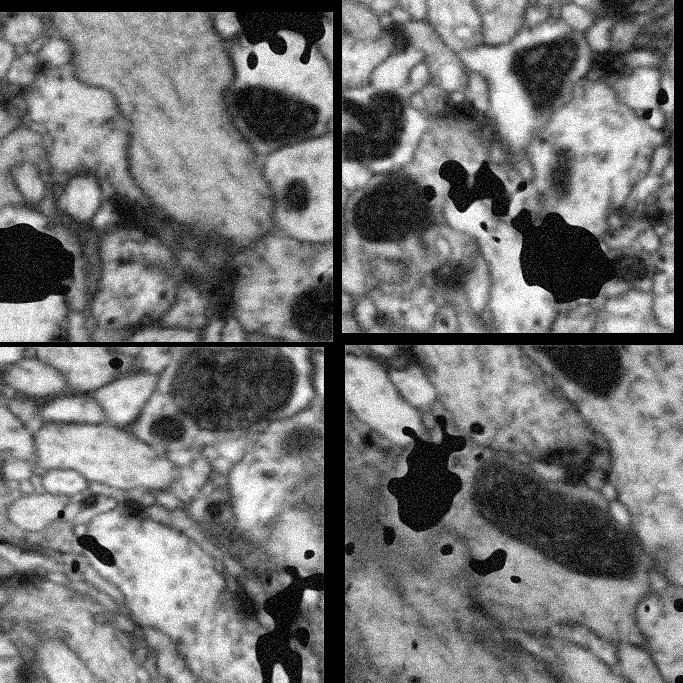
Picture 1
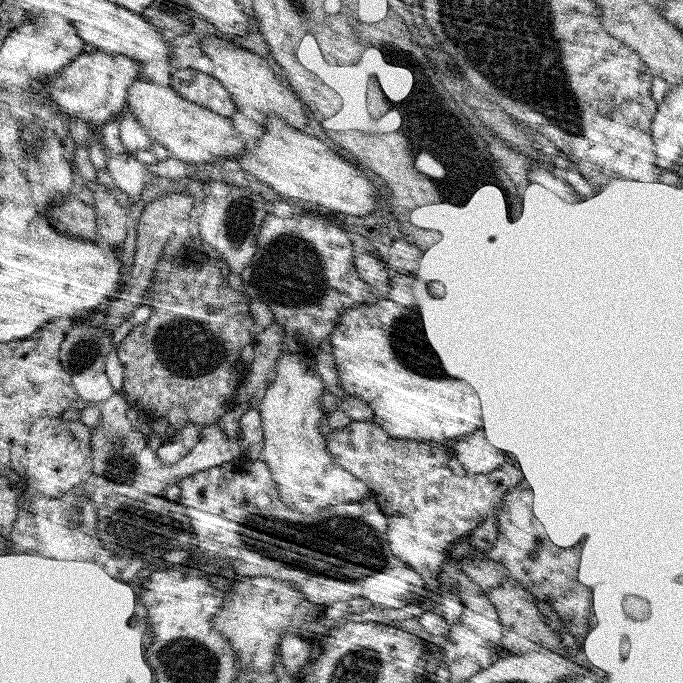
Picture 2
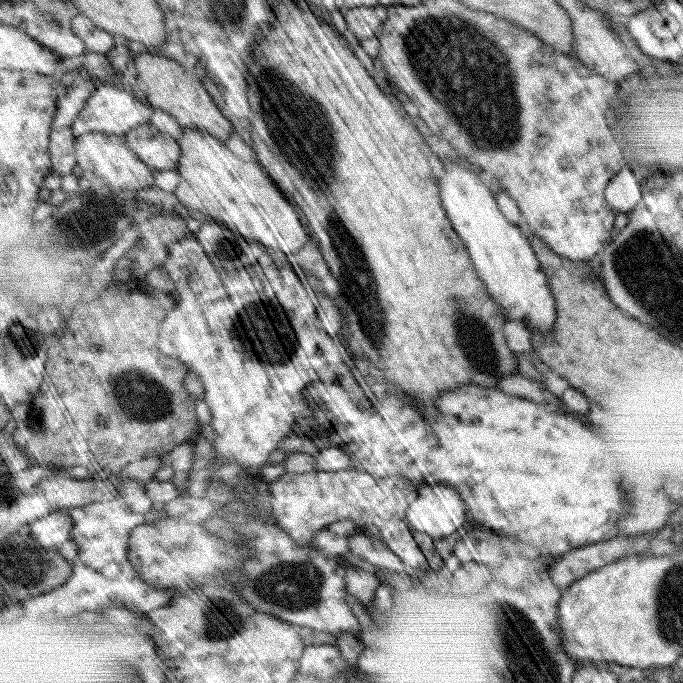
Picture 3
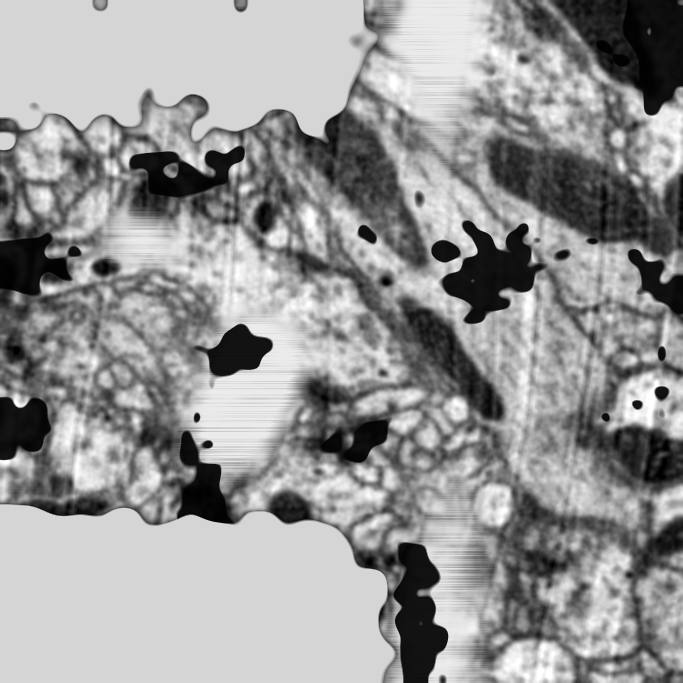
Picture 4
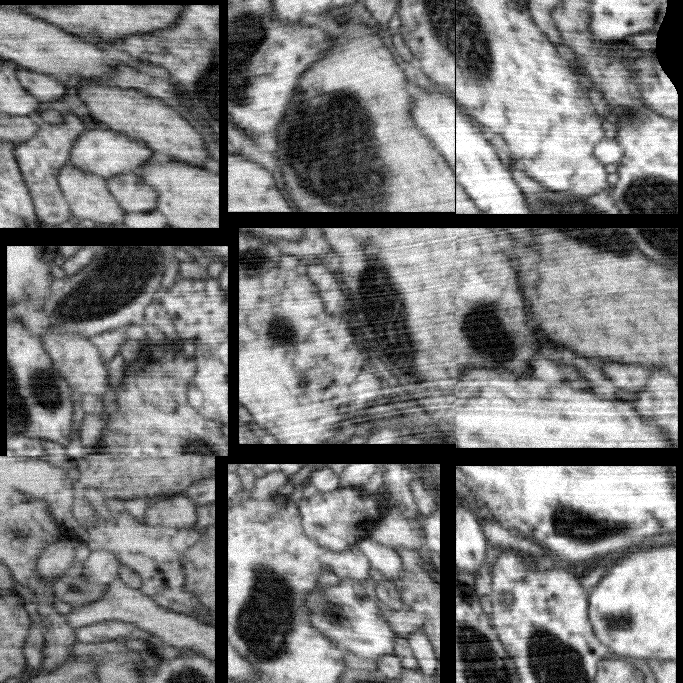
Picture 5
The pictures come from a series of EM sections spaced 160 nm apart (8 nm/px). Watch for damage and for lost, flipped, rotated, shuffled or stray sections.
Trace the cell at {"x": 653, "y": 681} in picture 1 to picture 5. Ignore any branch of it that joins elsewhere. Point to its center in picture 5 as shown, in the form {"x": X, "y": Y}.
{"x": 662, "y": 399}

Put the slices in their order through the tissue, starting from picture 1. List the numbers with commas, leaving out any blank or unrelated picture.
1, 4, 5, 3, 2

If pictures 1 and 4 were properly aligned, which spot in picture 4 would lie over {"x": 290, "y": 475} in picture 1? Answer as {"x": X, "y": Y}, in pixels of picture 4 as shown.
{"x": 329, "y": 150}

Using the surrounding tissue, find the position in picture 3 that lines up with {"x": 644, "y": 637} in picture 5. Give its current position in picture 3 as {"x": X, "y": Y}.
{"x": 626, "y": 637}

